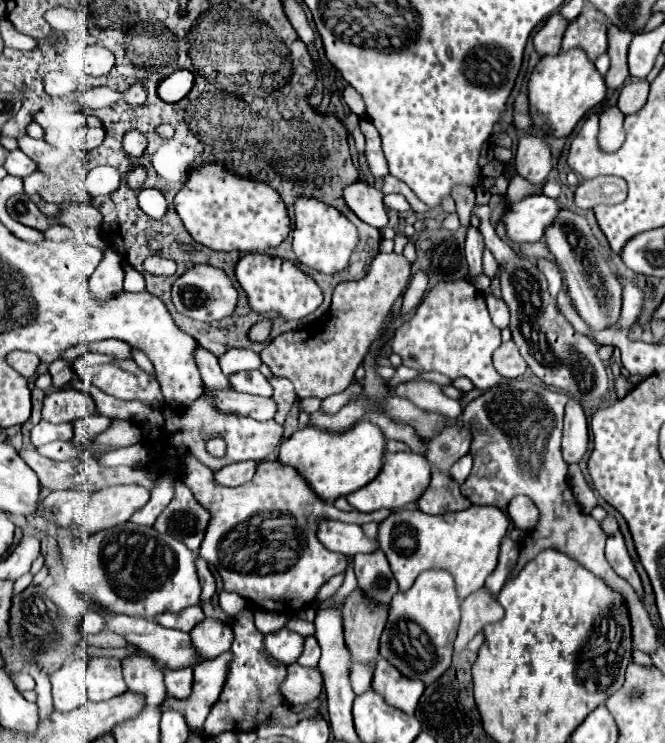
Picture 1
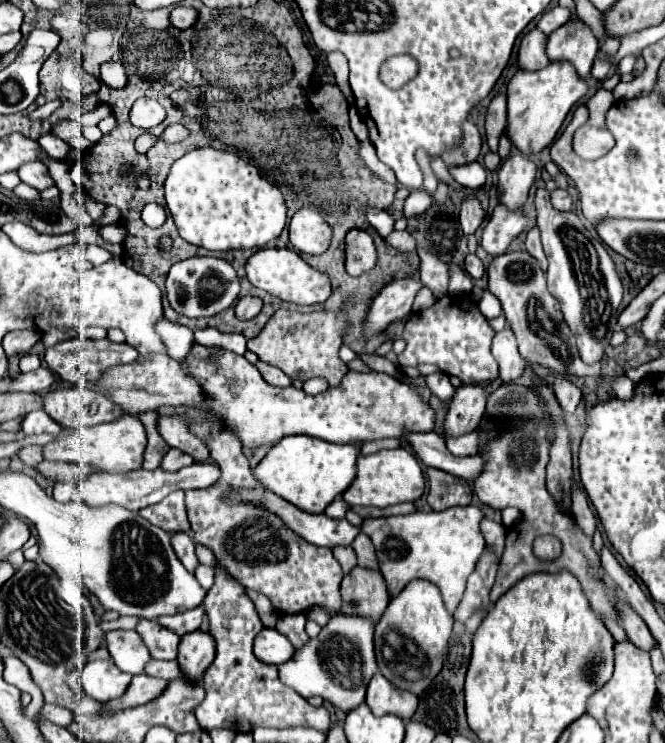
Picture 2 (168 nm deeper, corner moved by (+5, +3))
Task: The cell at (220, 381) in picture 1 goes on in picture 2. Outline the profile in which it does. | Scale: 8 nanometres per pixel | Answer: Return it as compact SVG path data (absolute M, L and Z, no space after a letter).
M163 316L155 324L155 332L161 336L161 340L163 340L165 348L167 348L167 354L173 360L185 360L189 356L191 344L195 342L193 330L189 330L187 326L181 326L177 322L171 322L171 320L167 320Z

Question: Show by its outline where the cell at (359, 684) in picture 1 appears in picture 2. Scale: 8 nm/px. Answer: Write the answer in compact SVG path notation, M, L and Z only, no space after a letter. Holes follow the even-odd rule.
M337 616L331 618L327 626L315 638L309 638L301 650L293 654L291 660L279 666L279 678L285 686L293 688L303 698L321 696L345 714L357 708L365 700L365 690L377 672L375 650L373 650L375 622L363 620L363 616ZM321 644L321 652L319 652Z

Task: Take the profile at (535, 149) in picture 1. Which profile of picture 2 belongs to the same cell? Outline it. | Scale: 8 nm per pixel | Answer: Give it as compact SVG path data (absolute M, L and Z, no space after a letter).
M521 154L509 156L501 168L499 168L499 182L497 182L497 192L499 192L499 204L515 210L523 210L529 190L535 182L537 168L531 160L527 160Z

